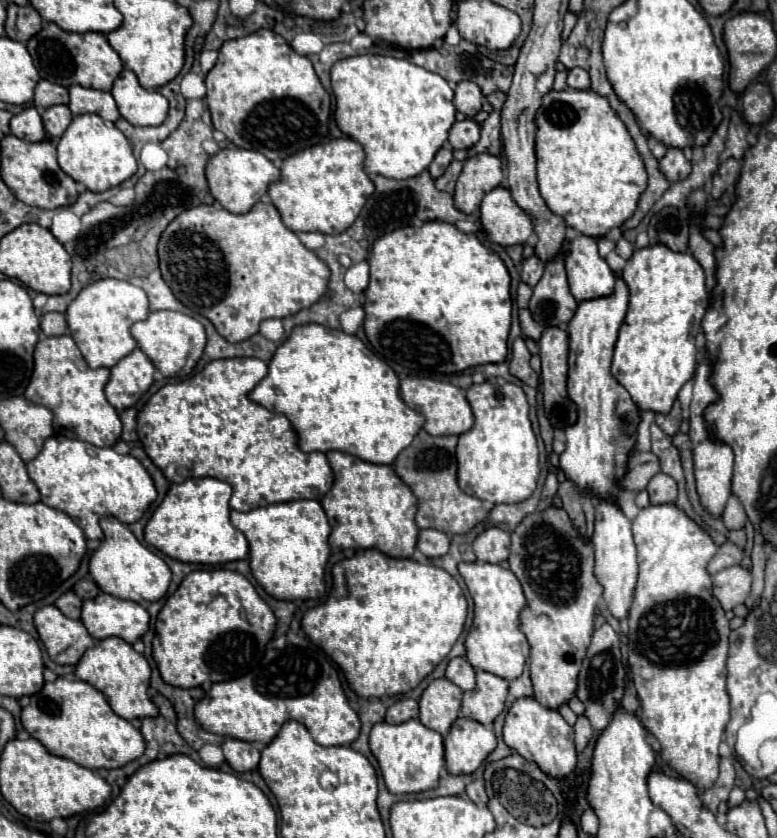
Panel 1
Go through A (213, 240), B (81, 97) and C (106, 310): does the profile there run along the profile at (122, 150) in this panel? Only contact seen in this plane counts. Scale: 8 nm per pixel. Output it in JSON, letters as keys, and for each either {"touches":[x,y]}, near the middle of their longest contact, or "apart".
{"A":"apart","B":{"touches":[95,114]},"C":"apart"}

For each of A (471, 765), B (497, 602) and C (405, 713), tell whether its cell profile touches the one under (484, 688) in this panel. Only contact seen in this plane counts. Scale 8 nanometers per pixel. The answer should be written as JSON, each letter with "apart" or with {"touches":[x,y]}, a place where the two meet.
{"A":{"touches":[476,720]},"B":{"touches":[492,673]},"C":"apart"}

